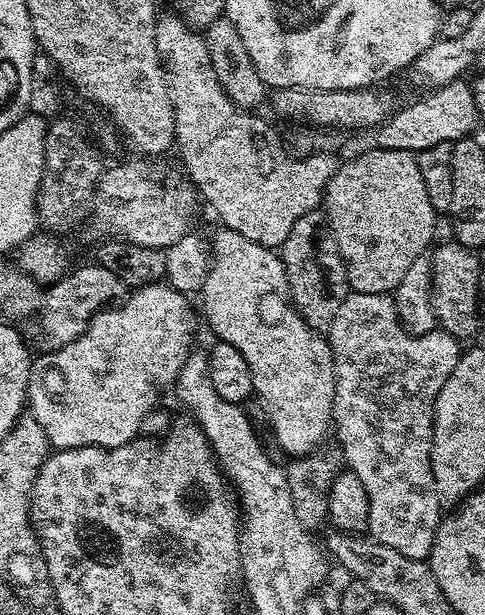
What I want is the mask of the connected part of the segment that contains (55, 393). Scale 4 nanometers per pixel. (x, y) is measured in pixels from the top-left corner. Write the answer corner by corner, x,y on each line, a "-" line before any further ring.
166,282
150,284
144,288
136,288
122,301
121,309
117,310
118,308
113,306
103,309
92,318
90,323
87,324
86,330
73,342
63,344
62,347
52,352
42,353
32,361
29,386
27,387
27,408
29,414
40,423
41,428
45,431
48,443
54,449
81,448
89,445
93,445
95,448
116,448
136,439
142,433
140,430
145,418
154,408
161,394
167,388
169,390
174,387
175,380
179,377
181,366
185,364
193,351
191,340
195,328
195,318
192,308
187,305
187,300
188,297
184,293
178,292

